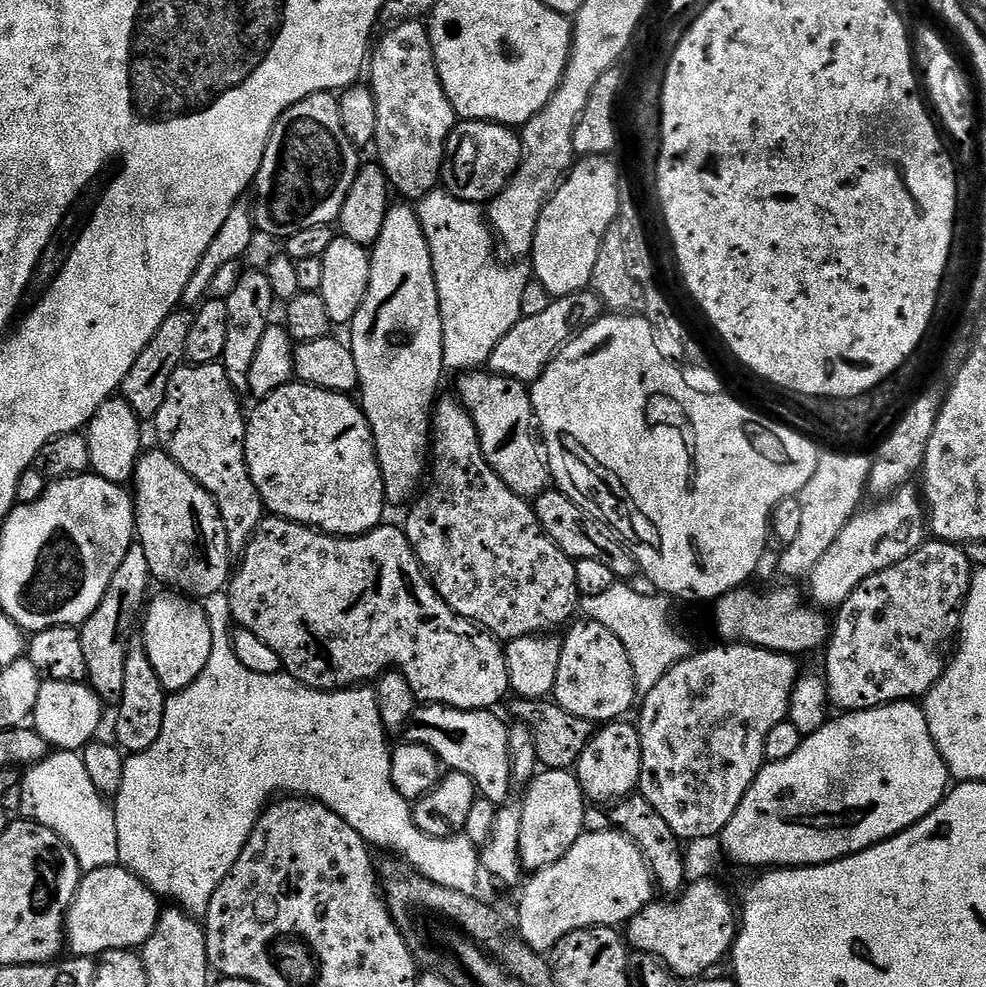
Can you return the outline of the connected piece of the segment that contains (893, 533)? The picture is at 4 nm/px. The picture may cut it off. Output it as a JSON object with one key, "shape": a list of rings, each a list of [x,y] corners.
{"shape":[[[905,486],[891,497],[881,508],[868,508],[857,511],[851,520],[842,526],[842,534],[822,554],[818,566],[807,577],[806,583],[812,591],[811,603],[821,609],[839,609],[852,599],[852,591],[866,578],[902,562],[914,550],[918,550],[926,540],[926,505],[921,493]]]}

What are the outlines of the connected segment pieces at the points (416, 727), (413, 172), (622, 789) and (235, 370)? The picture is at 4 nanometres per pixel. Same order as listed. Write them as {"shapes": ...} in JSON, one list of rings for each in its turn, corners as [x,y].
{"shapes":[[[[425,704],[417,707],[415,714],[408,717],[406,725],[407,743],[426,746],[445,769],[466,774],[476,784],[477,793],[497,806],[509,803],[508,796],[514,789],[508,724],[496,717],[492,710],[475,712],[461,708],[448,708],[444,704]]],[[[423,19],[419,20],[402,20],[399,21],[384,37],[377,39],[374,44],[374,51],[370,56],[370,72],[372,68],[372,80],[370,79],[370,87],[374,94],[374,100],[378,106],[378,130],[376,131],[376,139],[374,141],[374,149],[376,148],[375,159],[384,168],[385,174],[388,176],[388,183],[391,191],[396,192],[397,197],[403,198],[408,202],[419,202],[426,194],[437,191],[438,185],[442,180],[442,173],[444,170],[444,151],[448,145],[448,136],[455,130],[458,117],[454,106],[450,106],[450,98],[446,98],[446,90],[442,90],[442,82],[438,78],[438,66],[434,58],[434,50],[432,49],[432,39],[428,33],[427,23]]],[[[608,722],[595,733],[582,750],[575,766],[576,777],[589,801],[597,800],[605,806],[633,795],[640,786],[642,742],[640,729],[635,723]]],[[[244,271],[238,278],[238,286],[234,286],[234,294],[228,296],[226,303],[230,322],[226,326],[226,350],[222,363],[226,370],[226,378],[230,378],[230,386],[234,386],[237,394],[244,394],[248,392],[250,386],[250,365],[258,354],[262,334],[266,334],[266,330],[270,327],[271,320],[268,319],[272,316],[272,304],[277,303],[267,271]]]]}

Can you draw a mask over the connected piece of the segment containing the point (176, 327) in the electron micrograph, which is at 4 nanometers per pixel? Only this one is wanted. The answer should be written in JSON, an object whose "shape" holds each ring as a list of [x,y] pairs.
{"shape":[[[177,310],[168,315],[166,322],[158,326],[158,334],[154,334],[146,350],[138,354],[138,362],[134,362],[130,374],[126,374],[122,399],[136,411],[141,421],[151,421],[158,414],[158,410],[162,410],[162,402],[166,398],[166,386],[174,370],[181,368],[186,360],[186,337],[190,335],[192,318],[193,313],[188,310]]]}

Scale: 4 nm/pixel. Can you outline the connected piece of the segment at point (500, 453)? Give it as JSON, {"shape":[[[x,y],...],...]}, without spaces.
{"shape":[[[489,370],[465,372],[457,380],[460,381],[454,389],[455,395],[470,418],[474,418],[474,426],[484,451],[484,461],[492,467],[494,474],[498,474],[498,478],[502,478],[502,482],[506,482],[514,494],[525,498],[535,498],[549,491],[548,466],[538,447],[537,437],[536,440],[532,437],[534,413],[529,385]]]}

